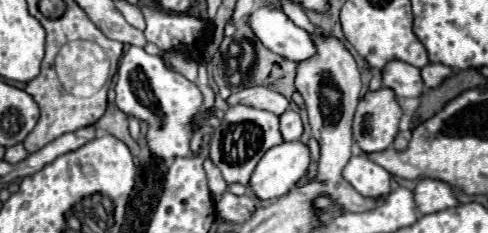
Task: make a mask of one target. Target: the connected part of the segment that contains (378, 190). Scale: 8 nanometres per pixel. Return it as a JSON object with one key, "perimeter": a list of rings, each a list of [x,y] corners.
{"perimeter":[[[354,155],[342,177],[364,197],[384,197],[390,193],[390,173],[364,155]]]}

